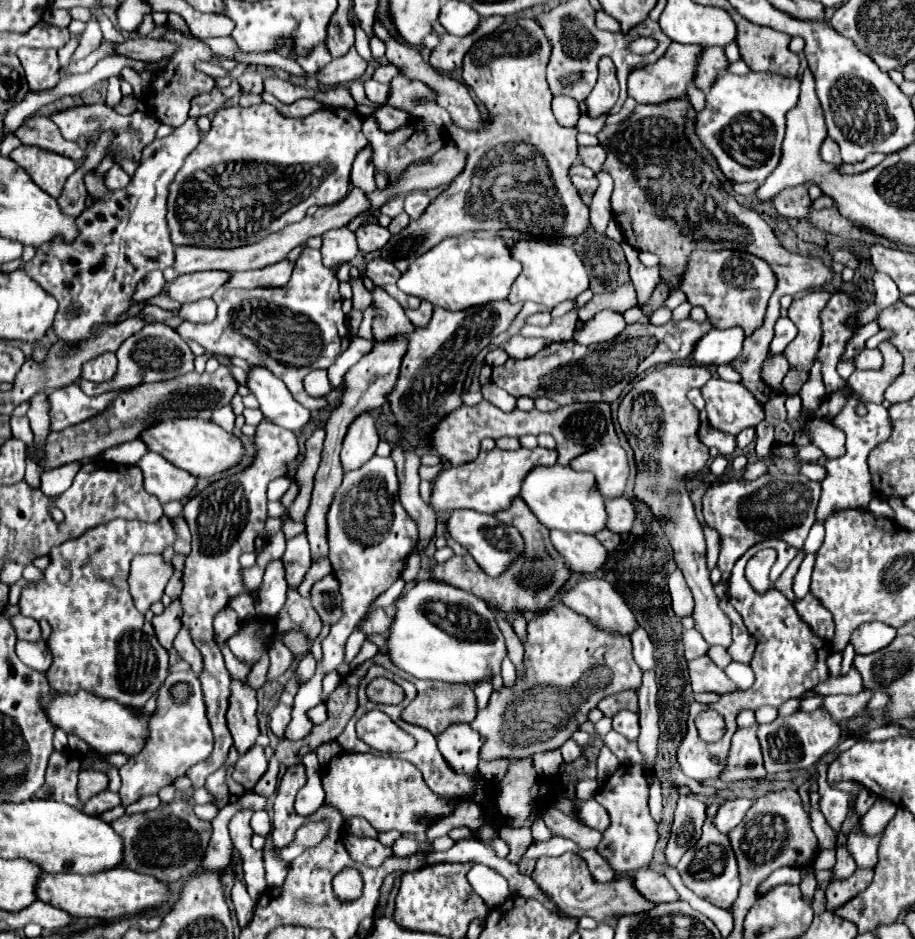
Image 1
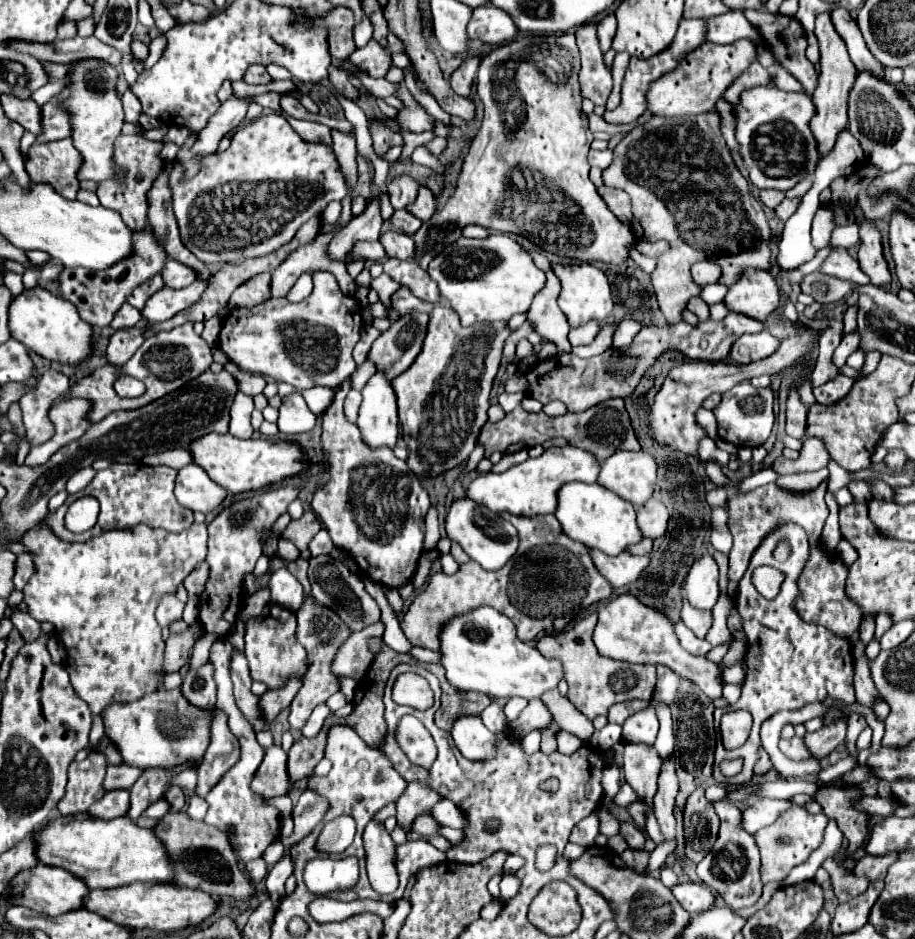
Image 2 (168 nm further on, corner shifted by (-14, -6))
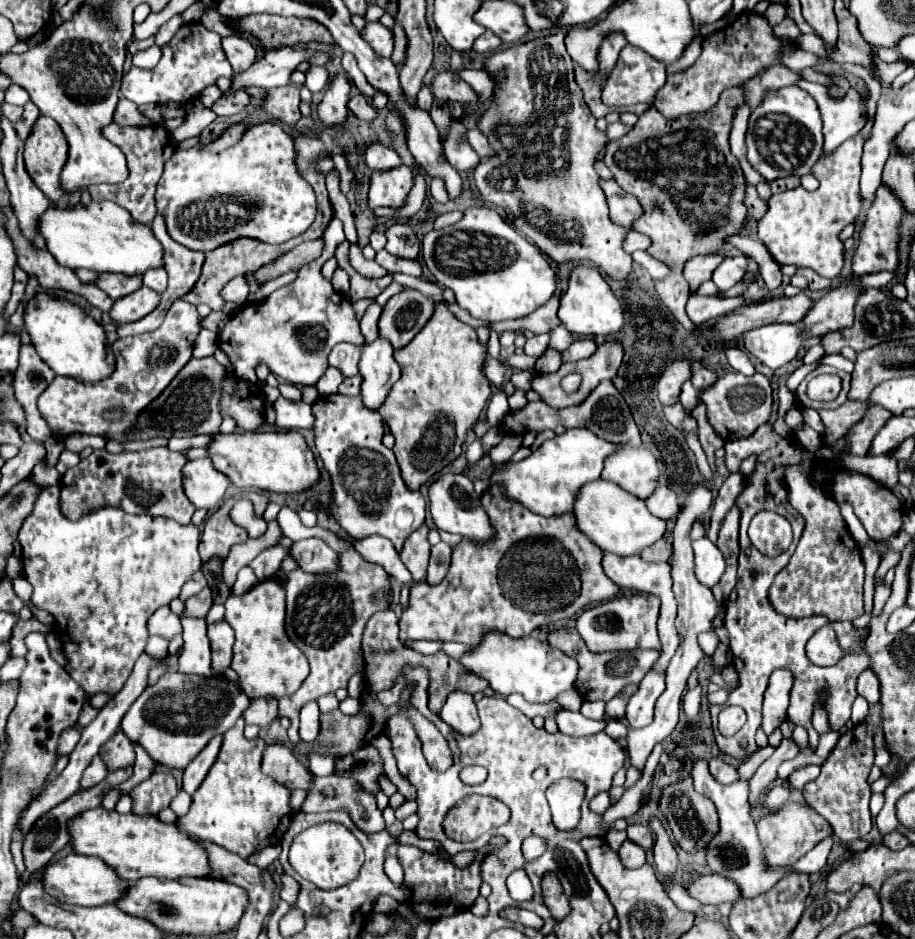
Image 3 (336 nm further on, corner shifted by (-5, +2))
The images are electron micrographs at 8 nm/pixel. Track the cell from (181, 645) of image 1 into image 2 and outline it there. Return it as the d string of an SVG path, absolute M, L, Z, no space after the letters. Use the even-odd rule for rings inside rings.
M218 639L210 649L210 663L214 665L214 679L216 679L216 685L218 685L218 703L216 703L216 707L222 707L222 711L226 711L230 731L240 741L240 759L238 759L238 763L234 767L230 767L226 771L226 775L222 775L222 779L206 795L208 813L204 817L204 823L214 825L222 833L226 833L230 837L232 847L238 849L240 859L244 863L248 863L252 859L262 857L266 847L270 843L274 843L276 837L280 837L278 835L278 831L280 831L280 811L276 807L272 807L272 805L266 805L262 795L258 795L258 793L254 793L250 789L250 781L252 781L258 765L264 759L264 747L256 741L254 729L250 727L248 719L242 715L242 711L238 711L238 707L234 703L232 681L230 681L230 655L232 655L232 645L226 639Z

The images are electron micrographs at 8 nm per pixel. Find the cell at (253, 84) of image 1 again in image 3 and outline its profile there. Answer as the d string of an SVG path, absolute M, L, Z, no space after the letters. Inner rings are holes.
M235 35L223 39L223 49L225 49L225 55L235 73L247 71L257 61L257 51L247 41L243 41Z

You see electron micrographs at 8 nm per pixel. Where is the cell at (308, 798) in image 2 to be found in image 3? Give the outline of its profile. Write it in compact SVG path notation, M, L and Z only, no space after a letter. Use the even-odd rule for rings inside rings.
M327 775L327 777L313 777L307 789L307 799L301 805L303 813L321 813L321 811L335 811L345 807L353 819L353 823L363 831L363 833L375 833L375 831L383 831L385 829L385 821L381 817L381 811L377 809L375 797L373 795L365 795L365 791L357 791L357 787L353 787L353 779L351 777L335 777L335 775Z

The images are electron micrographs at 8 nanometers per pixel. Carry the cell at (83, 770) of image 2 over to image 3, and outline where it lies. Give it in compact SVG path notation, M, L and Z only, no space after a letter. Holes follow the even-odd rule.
M93 757L93 761L89 763L89 767L83 771L83 777L81 777L81 791L85 789L91 789L95 787L97 783L101 783L101 779L105 779L107 775L107 769L105 769L105 763L101 761L101 757Z

